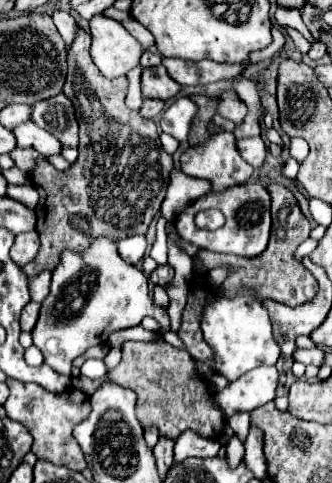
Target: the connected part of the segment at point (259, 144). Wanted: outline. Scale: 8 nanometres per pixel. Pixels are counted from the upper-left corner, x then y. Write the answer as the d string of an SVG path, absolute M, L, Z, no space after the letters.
M255 136L255 138L239 138L237 140L237 150L245 158L245 162L249 162L253 168L258 169L265 162L267 144L265 144L265 140L261 136Z

